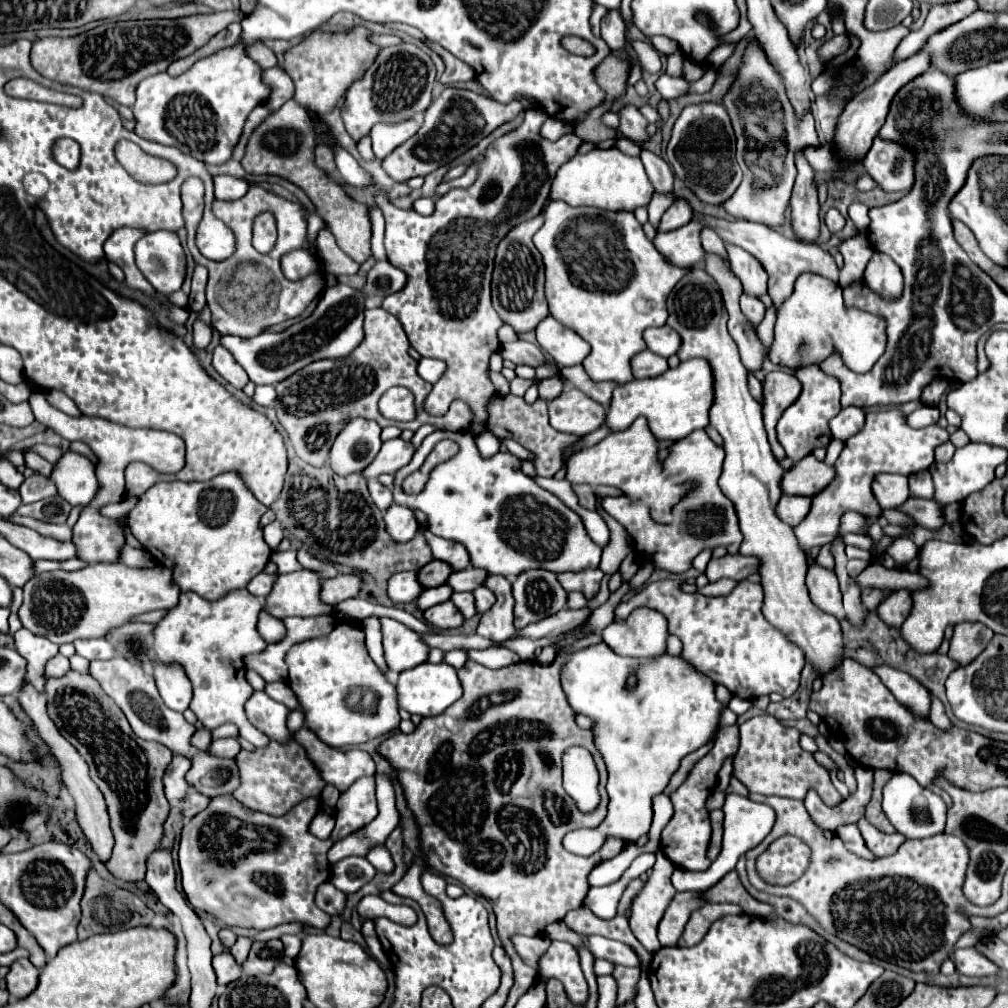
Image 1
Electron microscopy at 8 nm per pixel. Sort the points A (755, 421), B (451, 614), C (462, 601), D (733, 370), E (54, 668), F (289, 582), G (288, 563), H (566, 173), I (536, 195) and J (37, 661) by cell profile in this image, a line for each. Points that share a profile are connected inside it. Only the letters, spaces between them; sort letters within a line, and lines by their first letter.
A D
B
C
E
F
G
H
I
J

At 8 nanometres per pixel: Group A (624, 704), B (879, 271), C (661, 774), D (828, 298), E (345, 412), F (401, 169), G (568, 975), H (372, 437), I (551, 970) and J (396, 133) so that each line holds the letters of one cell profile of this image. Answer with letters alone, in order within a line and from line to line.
A C
B
D
E
F
G I
H
J

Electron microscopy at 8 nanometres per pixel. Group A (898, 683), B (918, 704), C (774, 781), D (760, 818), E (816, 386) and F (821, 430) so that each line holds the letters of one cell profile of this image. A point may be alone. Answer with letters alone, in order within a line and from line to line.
A B
C
D
E F

